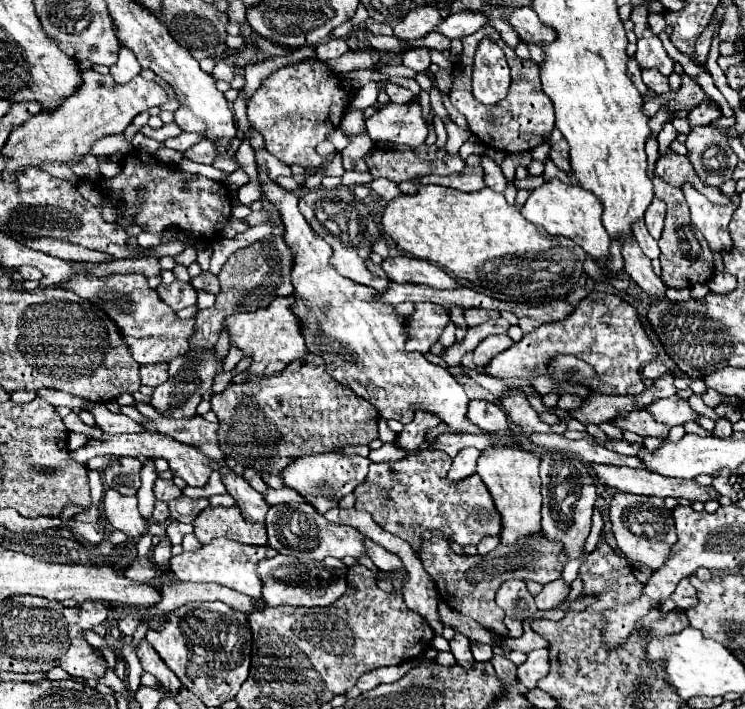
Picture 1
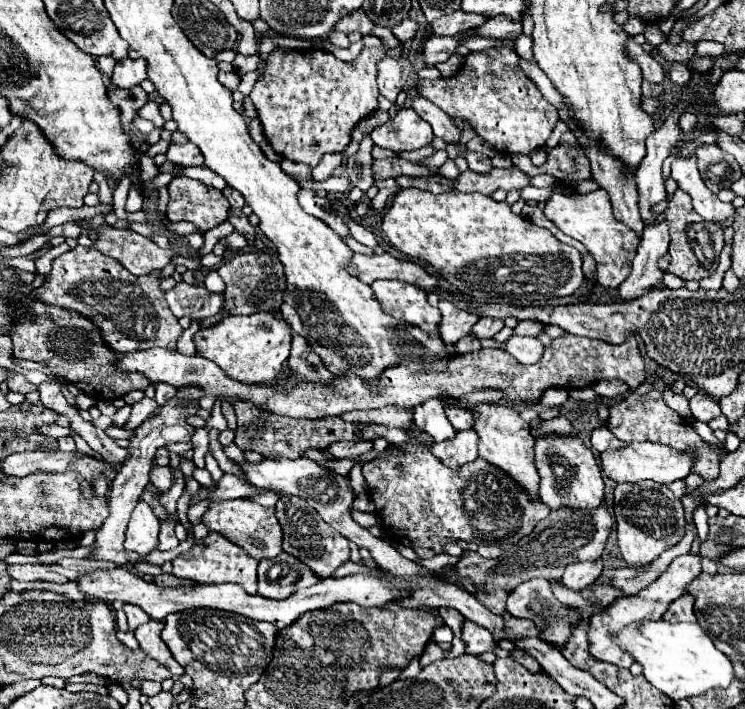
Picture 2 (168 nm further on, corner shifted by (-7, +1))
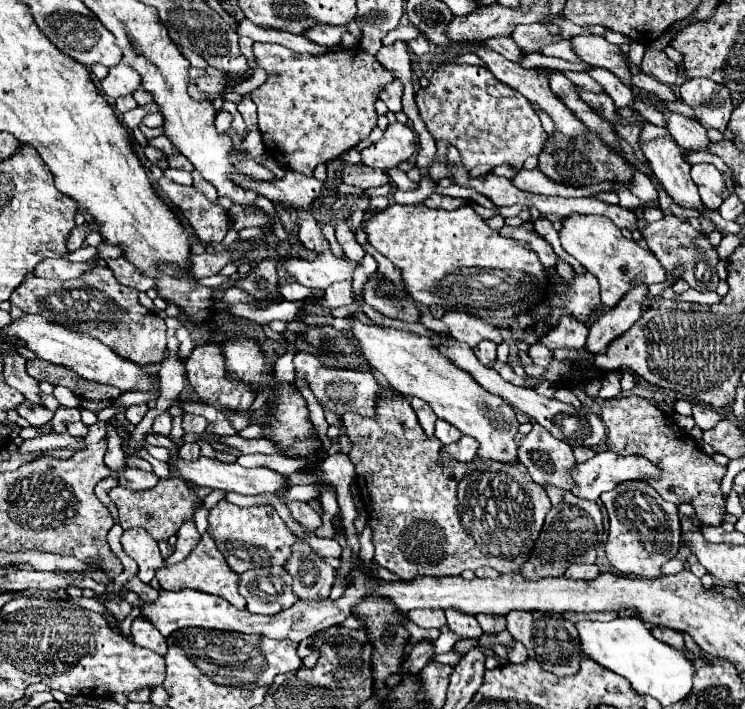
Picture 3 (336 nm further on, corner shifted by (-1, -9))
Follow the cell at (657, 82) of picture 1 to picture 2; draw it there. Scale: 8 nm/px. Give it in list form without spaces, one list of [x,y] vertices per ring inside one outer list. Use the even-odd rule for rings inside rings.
[[[629,38],[629,56],[633,56],[633,60],[637,60],[637,64],[641,66],[645,80],[649,80],[653,84],[663,84],[665,72],[663,72],[661,64],[657,64],[657,60],[653,60],[651,54],[647,54],[641,48],[641,44],[637,44],[633,38]]]

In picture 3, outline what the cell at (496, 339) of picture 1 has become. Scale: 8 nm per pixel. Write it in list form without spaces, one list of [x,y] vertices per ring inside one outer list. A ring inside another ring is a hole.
[[[533,344],[531,348],[529,348],[529,356],[533,358],[533,362],[537,364],[537,366],[547,366],[551,360],[553,360],[553,350],[549,350],[547,346],[543,346],[543,344]]]

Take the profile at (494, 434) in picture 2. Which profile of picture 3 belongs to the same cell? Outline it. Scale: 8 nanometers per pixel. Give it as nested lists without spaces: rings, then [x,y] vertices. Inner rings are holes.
[[[347,314],[347,318],[351,318],[351,332],[349,336],[357,340],[359,344],[359,354],[375,368],[379,370],[395,390],[399,390],[403,396],[417,396],[425,402],[429,402],[429,406],[433,408],[433,412],[453,424],[455,428],[459,428],[463,434],[473,436],[479,442],[479,452],[477,456],[487,458],[487,460],[497,460],[497,462],[515,462],[517,460],[517,444],[515,444],[515,434],[519,428],[517,422],[517,414],[515,408],[507,402],[503,402],[501,396],[489,394],[483,386],[479,386],[469,372],[465,372],[463,368],[459,368],[457,364],[453,364],[445,354],[441,354],[439,350],[435,350],[435,344],[429,338],[423,338],[419,334],[413,332],[405,332],[405,330],[397,330],[397,328],[387,328],[381,324],[365,324],[353,318],[353,314]]]

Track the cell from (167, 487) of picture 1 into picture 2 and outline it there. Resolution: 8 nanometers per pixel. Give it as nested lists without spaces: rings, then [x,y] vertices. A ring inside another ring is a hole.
[[[157,466],[157,468],[151,472],[151,482],[159,488],[159,492],[167,492],[167,490],[173,486],[173,482],[175,482],[173,470],[171,470],[169,466],[167,466],[167,468]]]

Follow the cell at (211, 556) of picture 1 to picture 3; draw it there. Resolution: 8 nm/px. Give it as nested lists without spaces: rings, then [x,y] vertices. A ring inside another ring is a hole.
[[[207,532],[201,536],[201,540],[197,542],[197,546],[189,552],[189,556],[183,562],[177,562],[177,564],[171,564],[171,566],[163,566],[155,574],[155,578],[159,580],[159,584],[161,584],[163,590],[193,588],[193,590],[199,590],[199,592],[221,596],[227,602],[231,602],[235,608],[245,608],[245,598],[237,590],[239,574],[235,574],[233,570],[229,570],[227,562],[223,562],[223,554],[217,550],[213,538]]]

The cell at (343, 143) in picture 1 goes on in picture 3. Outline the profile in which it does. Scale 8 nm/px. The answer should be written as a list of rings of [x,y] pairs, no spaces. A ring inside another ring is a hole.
[[[397,167],[389,169],[388,175],[398,189],[411,191],[418,187],[418,183],[410,180],[406,172],[399,170]]]

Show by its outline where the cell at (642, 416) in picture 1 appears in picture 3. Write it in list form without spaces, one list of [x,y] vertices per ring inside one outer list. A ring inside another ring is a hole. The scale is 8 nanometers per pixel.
[[[617,396],[605,400],[601,408],[601,418],[607,426],[607,448],[615,454],[629,456],[637,454],[647,458],[653,466],[661,470],[657,478],[649,478],[647,484],[657,490],[665,500],[679,504],[691,504],[697,510],[699,520],[707,526],[721,526],[725,518],[725,500],[721,494],[721,478],[727,468],[719,466],[711,456],[699,452],[697,442],[671,422],[673,418],[657,410],[649,400],[641,396]]]

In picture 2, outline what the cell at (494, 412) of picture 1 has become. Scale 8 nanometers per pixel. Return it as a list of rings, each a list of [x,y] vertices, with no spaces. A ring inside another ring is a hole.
[[[445,406],[445,412],[447,412],[447,418],[449,422],[457,428],[457,430],[467,430],[467,428],[473,428],[475,420],[477,420],[477,414],[469,408],[461,408],[461,406]]]

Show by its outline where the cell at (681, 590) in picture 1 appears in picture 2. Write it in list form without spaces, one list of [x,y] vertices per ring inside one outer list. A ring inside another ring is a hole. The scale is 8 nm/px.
[[[683,594],[667,608],[663,618],[667,622],[695,622],[693,604],[695,604],[695,598],[691,594]]]

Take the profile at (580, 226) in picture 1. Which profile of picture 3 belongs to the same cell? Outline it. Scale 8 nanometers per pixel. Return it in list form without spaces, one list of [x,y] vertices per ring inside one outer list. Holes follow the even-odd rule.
[[[571,214],[567,220],[563,220],[563,230],[559,232],[559,238],[565,252],[571,254],[581,266],[585,266],[587,272],[591,272],[599,280],[601,300],[607,308],[617,306],[617,302],[631,290],[633,284],[637,286],[639,282],[643,282],[649,286],[665,280],[665,268],[659,264],[655,254],[625,238],[613,222],[607,222],[607,218]]]

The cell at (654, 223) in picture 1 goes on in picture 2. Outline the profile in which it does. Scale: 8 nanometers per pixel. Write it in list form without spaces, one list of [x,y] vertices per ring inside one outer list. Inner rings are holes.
[[[659,222],[653,226],[645,226],[637,256],[633,258],[633,270],[627,280],[619,286],[619,294],[623,300],[633,300],[641,296],[647,288],[657,286],[663,272],[657,266],[657,260],[667,252],[669,246],[669,226],[667,222]]]

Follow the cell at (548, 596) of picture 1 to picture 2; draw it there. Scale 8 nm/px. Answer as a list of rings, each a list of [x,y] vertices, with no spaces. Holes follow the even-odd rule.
[[[575,562],[565,568],[565,574],[561,578],[561,584],[573,592],[581,592],[583,588],[591,586],[603,572],[603,562]]]

